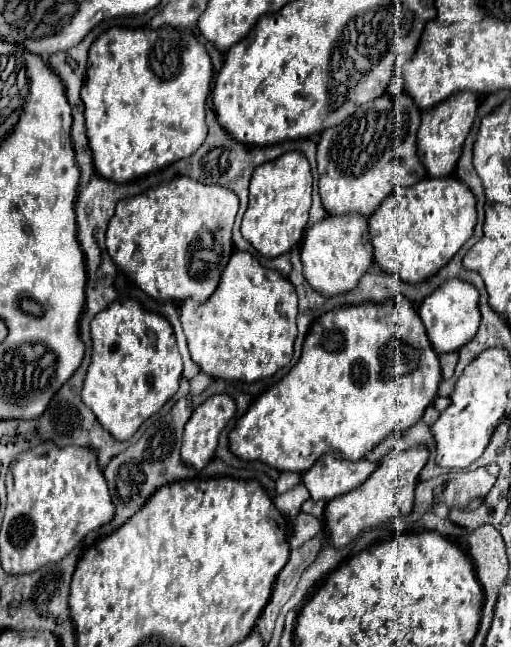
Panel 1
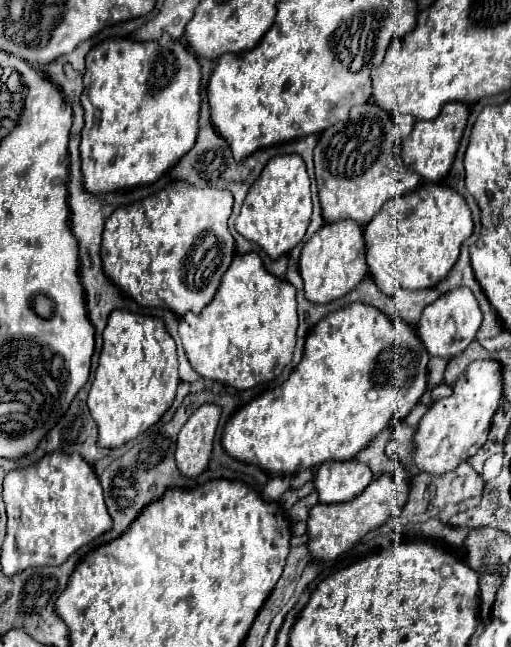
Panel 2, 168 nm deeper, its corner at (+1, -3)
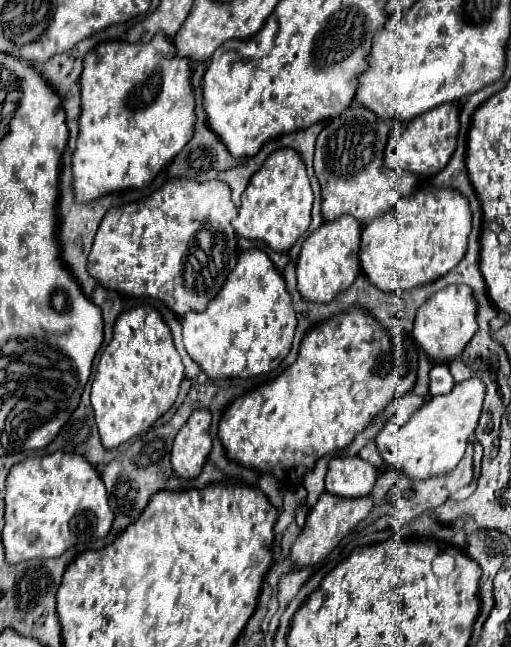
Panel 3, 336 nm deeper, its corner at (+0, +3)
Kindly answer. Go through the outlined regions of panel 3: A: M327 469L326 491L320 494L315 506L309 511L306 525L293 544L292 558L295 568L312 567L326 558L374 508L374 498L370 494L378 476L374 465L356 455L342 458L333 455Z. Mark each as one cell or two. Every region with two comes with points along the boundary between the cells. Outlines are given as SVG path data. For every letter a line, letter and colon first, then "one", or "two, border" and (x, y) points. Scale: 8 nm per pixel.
A: two, border (325, 492), (328, 491), (341, 497), (360, 497), (367, 493), (369, 494)

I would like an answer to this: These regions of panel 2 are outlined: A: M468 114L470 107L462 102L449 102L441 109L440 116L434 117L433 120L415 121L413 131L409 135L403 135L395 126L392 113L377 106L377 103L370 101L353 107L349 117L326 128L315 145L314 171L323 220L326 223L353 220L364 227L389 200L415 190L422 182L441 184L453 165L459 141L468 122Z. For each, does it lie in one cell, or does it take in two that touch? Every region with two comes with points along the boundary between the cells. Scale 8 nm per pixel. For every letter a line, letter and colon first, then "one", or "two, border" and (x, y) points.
A: two, border (405, 135), (399, 147), (399, 157), (423, 181)

